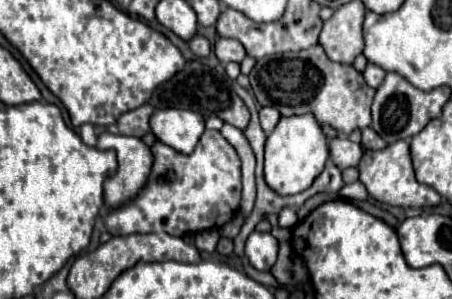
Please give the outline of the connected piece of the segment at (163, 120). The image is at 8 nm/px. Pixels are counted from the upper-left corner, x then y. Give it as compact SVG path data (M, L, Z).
M181 108L157 110L149 118L149 126L159 142L181 154L191 154L205 130L201 114Z

